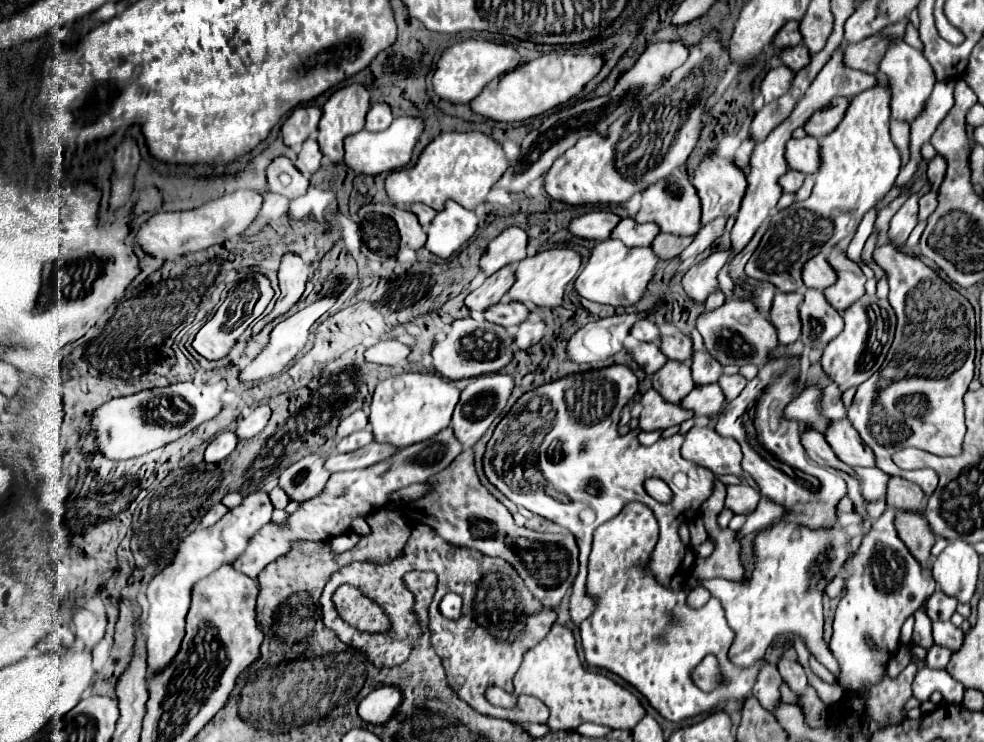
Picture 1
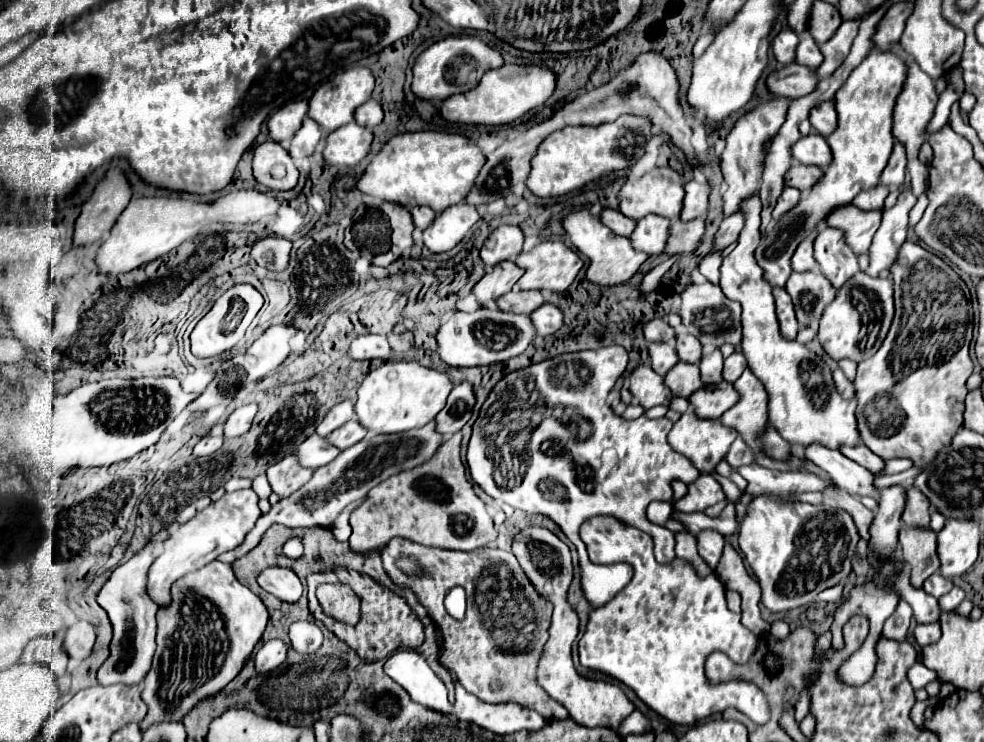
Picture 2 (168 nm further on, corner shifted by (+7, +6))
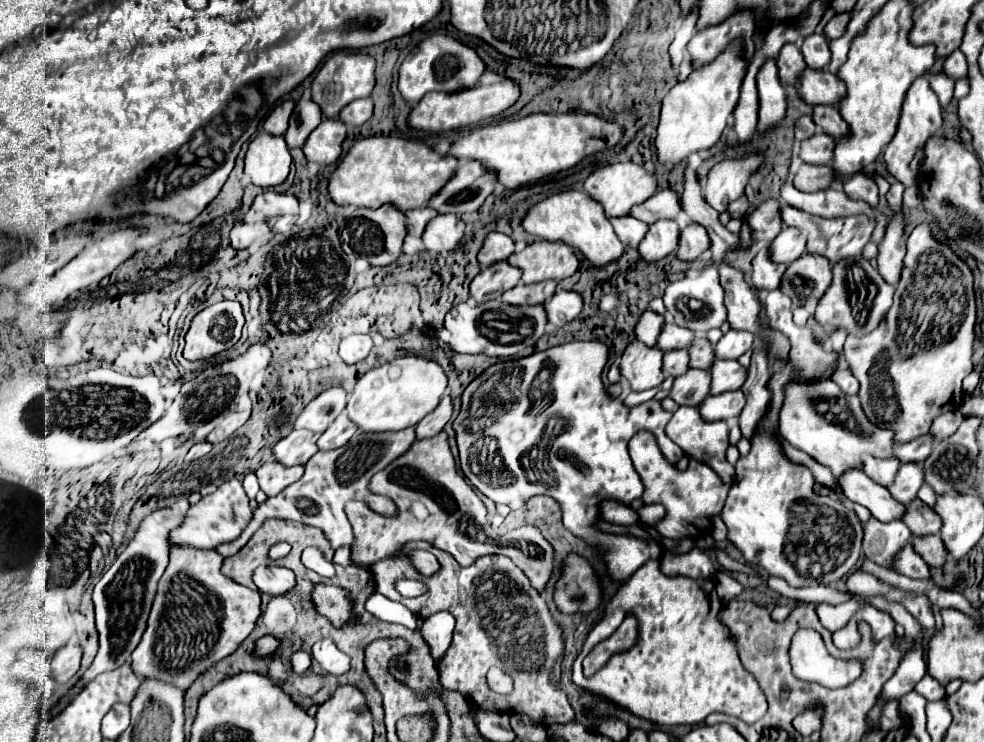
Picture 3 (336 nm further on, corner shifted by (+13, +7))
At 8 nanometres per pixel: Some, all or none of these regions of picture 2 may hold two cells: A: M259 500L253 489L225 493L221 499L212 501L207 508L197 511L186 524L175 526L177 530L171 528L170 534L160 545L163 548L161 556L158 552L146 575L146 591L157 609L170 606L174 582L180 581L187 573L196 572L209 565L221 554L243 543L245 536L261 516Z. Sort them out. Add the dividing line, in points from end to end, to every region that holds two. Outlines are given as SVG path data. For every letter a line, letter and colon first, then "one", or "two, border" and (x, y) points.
A: one

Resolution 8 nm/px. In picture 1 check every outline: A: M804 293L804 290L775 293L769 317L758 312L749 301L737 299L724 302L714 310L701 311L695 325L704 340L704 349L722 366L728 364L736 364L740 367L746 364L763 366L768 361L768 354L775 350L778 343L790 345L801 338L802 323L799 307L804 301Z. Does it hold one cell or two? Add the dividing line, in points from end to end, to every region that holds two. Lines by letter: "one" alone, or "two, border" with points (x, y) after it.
A: two, border (769, 317), (776, 330), (778, 342)

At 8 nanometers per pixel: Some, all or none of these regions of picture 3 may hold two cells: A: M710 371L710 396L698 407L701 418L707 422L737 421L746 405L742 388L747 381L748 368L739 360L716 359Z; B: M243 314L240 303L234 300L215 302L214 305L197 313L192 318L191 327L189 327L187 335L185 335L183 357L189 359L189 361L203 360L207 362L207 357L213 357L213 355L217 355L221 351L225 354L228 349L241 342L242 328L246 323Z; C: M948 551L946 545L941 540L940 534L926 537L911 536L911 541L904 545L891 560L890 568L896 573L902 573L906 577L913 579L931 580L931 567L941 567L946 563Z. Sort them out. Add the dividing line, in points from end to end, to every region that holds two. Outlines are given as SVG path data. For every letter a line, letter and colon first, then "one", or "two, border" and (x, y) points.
A: two, border (741, 390), (730, 390), (710, 395)
B: one
C: two, border (911, 541), (913, 547), (929, 567)

